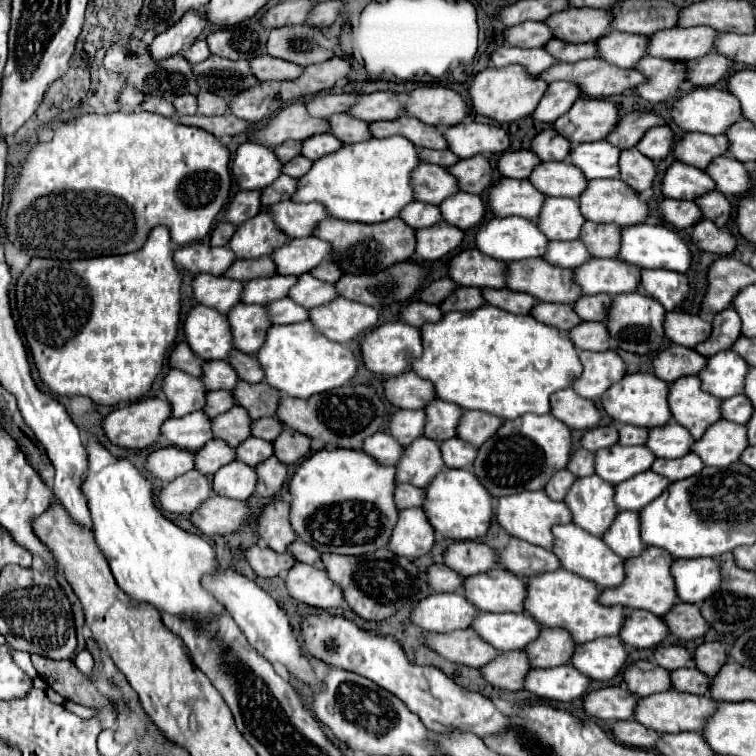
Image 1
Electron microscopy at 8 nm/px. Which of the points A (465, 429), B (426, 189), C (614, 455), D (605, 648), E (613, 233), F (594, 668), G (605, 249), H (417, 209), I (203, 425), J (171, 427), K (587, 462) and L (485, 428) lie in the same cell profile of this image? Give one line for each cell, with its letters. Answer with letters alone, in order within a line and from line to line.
A L
B
C
D F
E G
H
I J
K

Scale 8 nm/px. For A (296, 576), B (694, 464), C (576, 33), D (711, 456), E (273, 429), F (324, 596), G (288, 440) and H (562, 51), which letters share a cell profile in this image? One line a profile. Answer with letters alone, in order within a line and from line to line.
A F
B
C
D
E
G
H

